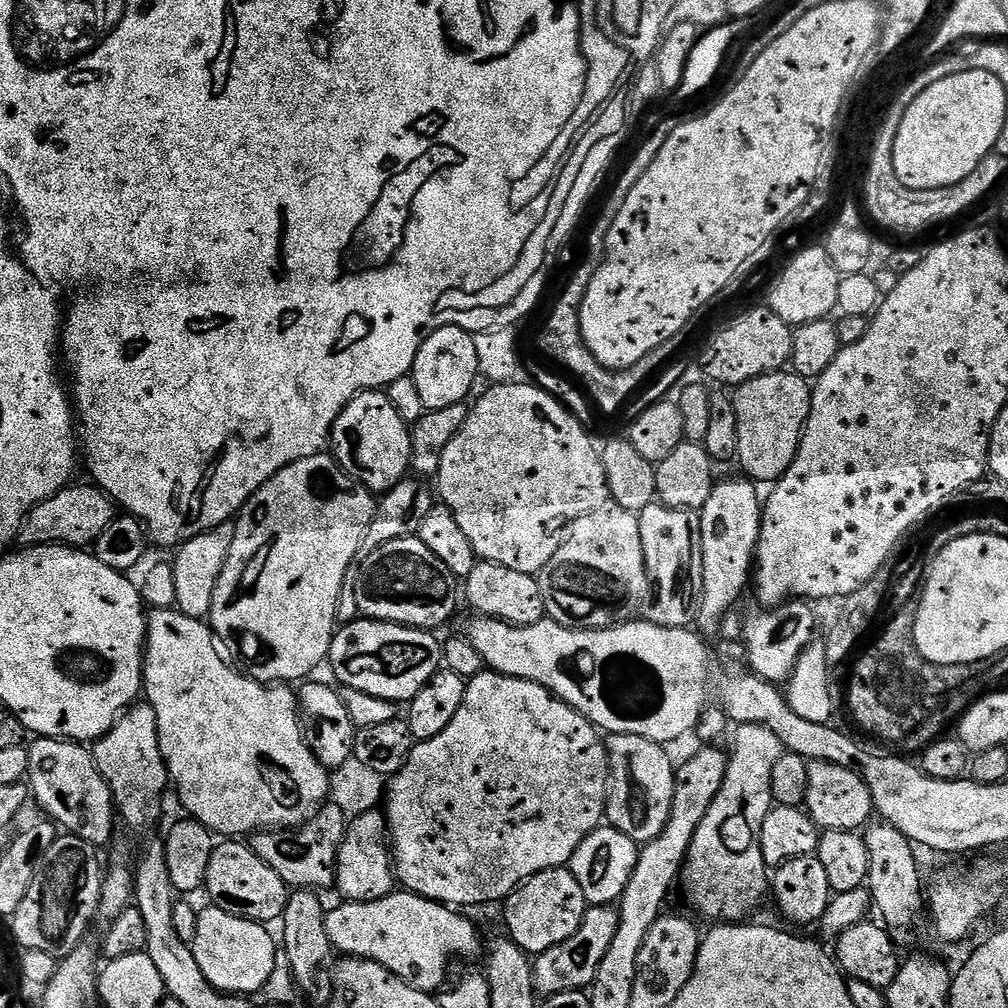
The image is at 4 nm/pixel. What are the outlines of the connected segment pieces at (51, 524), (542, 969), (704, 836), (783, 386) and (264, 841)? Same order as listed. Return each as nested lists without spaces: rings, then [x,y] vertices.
[[[91,483],[69,486],[46,498],[24,519],[20,527],[19,543],[24,546],[34,544],[66,544],[69,546],[92,546],[96,539],[110,526],[114,519],[113,500]]]
[[[607,904],[589,907],[585,911],[582,926],[578,926],[578,930],[574,930],[566,942],[539,953],[532,960],[532,981],[537,997],[547,998],[563,992],[591,989],[596,981],[598,966],[602,966],[602,958],[606,958],[606,950],[610,950],[610,942],[614,942],[614,934],[618,934],[619,921],[620,913],[615,907]]]
[[[741,724],[740,757],[728,756],[728,773],[722,790],[714,798],[702,826],[692,839],[688,858],[682,869],[682,885],[688,900],[712,922],[744,922],[770,892],[770,869],[762,858],[762,822],[774,807],[770,790],[770,774],[774,774],[774,762],[785,752],[784,743],[763,724]]]
[[[781,370],[765,376],[754,378],[750,382],[739,385],[731,393],[734,414],[738,418],[738,450],[736,460],[744,467],[743,475],[753,482],[768,480],[775,482],[786,474],[786,470],[794,462],[796,452],[800,448],[800,440],[804,436],[804,427],[812,409],[812,389],[805,377],[797,376],[795,371]]]
[[[328,802],[321,808],[319,814],[312,820],[307,820],[299,828],[291,830],[265,830],[255,833],[251,837],[250,847],[258,854],[282,878],[282,882],[287,884],[292,890],[321,890],[320,888],[331,889],[336,883],[336,859],[340,853],[340,848],[344,845],[344,835],[348,832],[350,821],[343,816],[342,810],[335,804]]]

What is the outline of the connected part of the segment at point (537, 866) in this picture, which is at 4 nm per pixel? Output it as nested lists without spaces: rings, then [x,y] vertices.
[[[486,670],[482,674],[478,674],[474,677],[473,680],[468,681],[468,689],[462,698],[462,710],[458,710],[458,714],[454,714],[454,722],[450,722],[450,726],[446,726],[446,730],[442,730],[442,734],[434,734],[434,738],[414,743],[403,766],[399,772],[391,777],[390,783],[387,785],[386,805],[388,804],[388,808],[386,807],[386,819],[390,833],[390,847],[394,853],[394,867],[396,869],[397,881],[399,881],[407,891],[418,894],[419,896],[425,896],[428,900],[437,900],[440,904],[455,906],[460,910],[468,910],[464,908],[472,908],[475,904],[492,904],[495,900],[497,900],[497,902],[503,902],[507,900],[508,895],[511,894],[515,888],[519,888],[521,884],[527,882],[534,874],[545,872],[551,868],[565,867],[565,865],[571,861],[574,850],[578,850],[578,846],[582,846],[582,842],[595,828],[601,827],[602,821],[606,816],[608,792],[610,789],[610,769],[608,767],[608,749],[602,736],[600,740],[599,735],[601,736],[601,733],[598,731],[596,725],[591,724],[581,712],[574,710],[566,702],[562,702],[557,696],[547,692],[545,688],[538,686],[534,682],[523,680],[522,678],[514,678],[513,676],[503,676],[501,672],[493,672],[491,670]]]

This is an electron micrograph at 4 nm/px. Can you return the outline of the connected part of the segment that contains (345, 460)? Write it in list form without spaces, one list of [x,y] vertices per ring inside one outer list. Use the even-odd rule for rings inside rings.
[[[387,391],[360,392],[338,414],[332,427],[330,452],[353,480],[373,494],[383,494],[398,486],[412,466],[410,426],[398,418]]]

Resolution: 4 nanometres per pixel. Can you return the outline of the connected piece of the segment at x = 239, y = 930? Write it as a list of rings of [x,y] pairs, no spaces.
[[[213,904],[207,907],[197,913],[198,927],[190,945],[198,968],[212,986],[228,995],[252,996],[263,991],[274,970],[278,949],[270,930],[263,924],[227,914]]]

